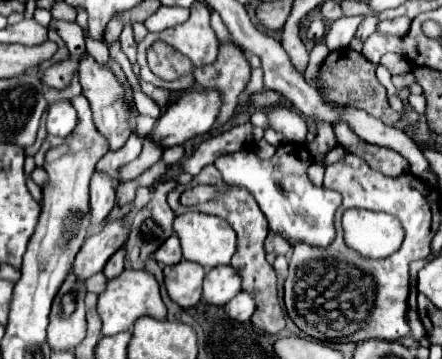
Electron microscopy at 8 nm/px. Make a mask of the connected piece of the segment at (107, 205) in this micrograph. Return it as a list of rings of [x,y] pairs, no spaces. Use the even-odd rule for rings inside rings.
[[[102,174],[92,176],[90,190],[90,226],[98,228],[114,208],[114,188],[116,184]]]

